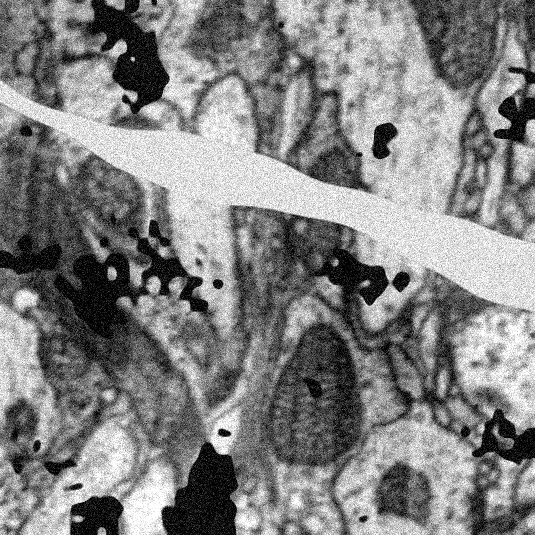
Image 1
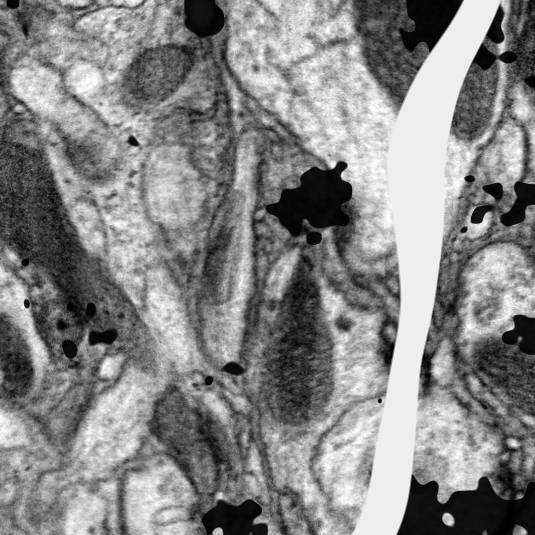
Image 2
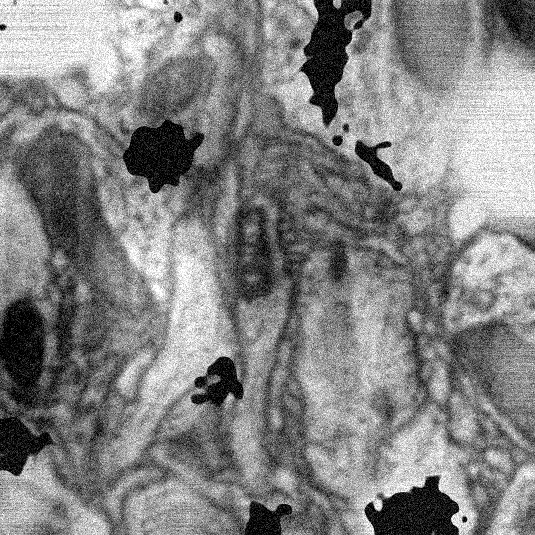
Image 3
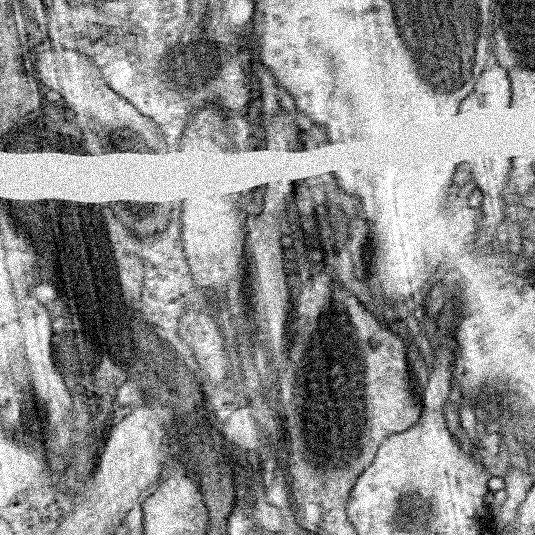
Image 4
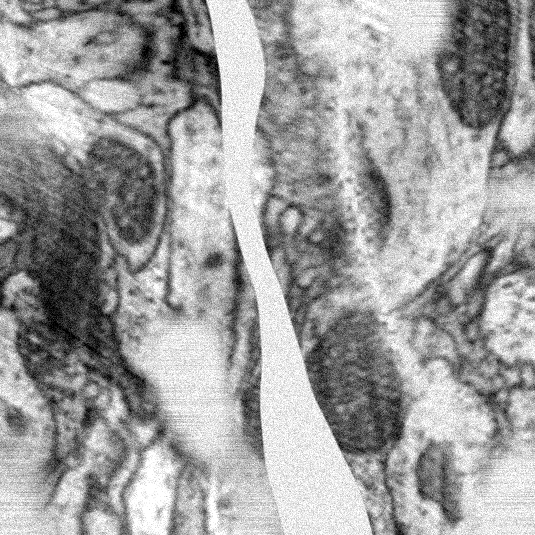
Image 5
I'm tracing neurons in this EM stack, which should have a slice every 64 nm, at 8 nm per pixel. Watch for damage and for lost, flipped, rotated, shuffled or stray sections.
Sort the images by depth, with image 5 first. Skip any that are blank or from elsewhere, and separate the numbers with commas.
5, 1, 4, 2, 3

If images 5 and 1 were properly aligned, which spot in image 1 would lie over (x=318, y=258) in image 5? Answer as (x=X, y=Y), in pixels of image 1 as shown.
(x=281, y=265)

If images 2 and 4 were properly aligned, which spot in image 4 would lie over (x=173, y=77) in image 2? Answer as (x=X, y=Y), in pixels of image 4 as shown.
(x=205, y=72)

